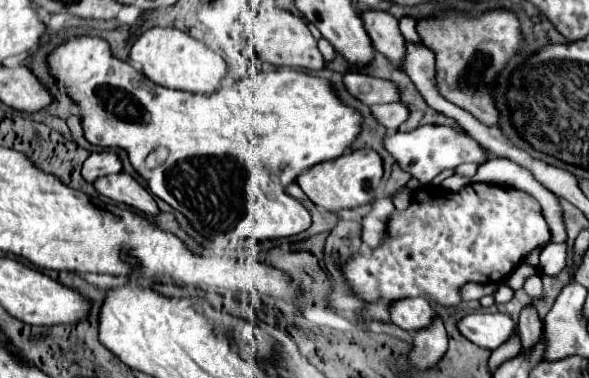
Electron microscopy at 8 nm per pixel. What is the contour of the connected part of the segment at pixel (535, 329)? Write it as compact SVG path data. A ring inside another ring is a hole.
M527 304L523 310L521 310L521 316L519 316L519 324L517 324L517 330L523 338L523 350L531 348L531 344L535 344L541 336L541 330L543 330L543 322L539 318L539 312L533 304Z

